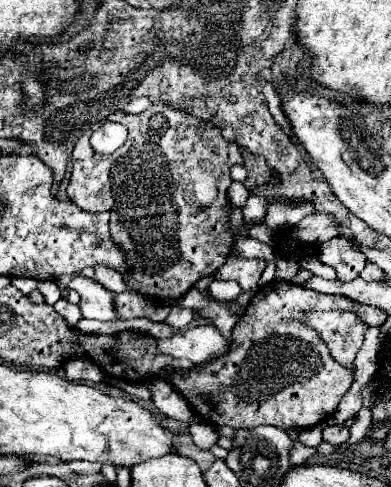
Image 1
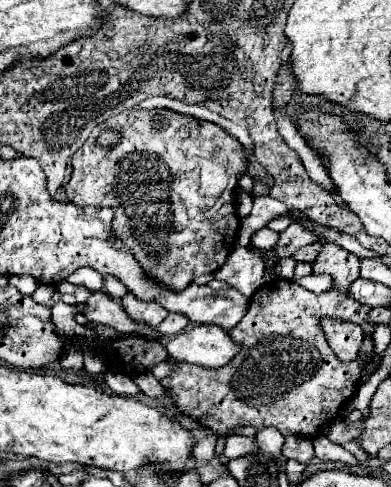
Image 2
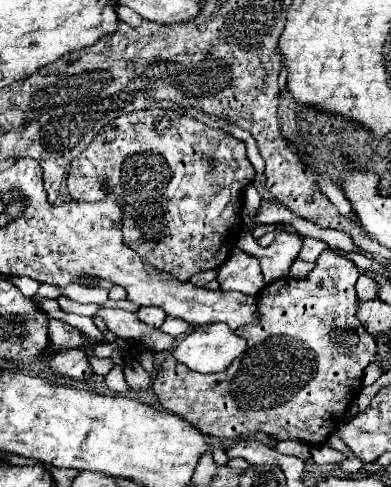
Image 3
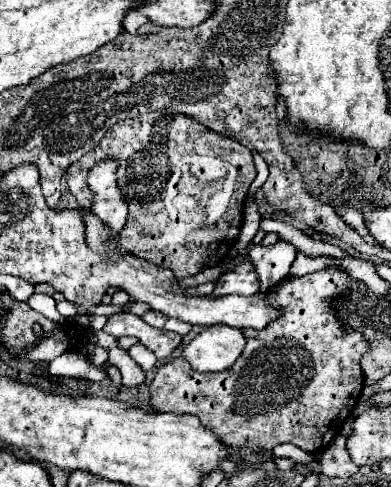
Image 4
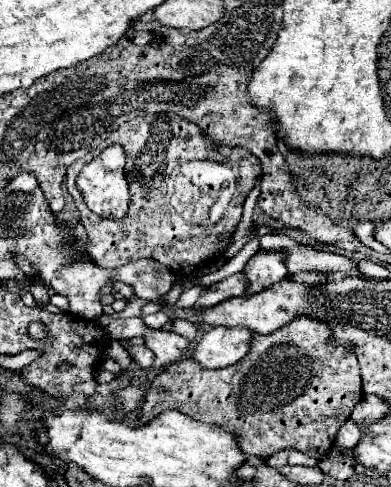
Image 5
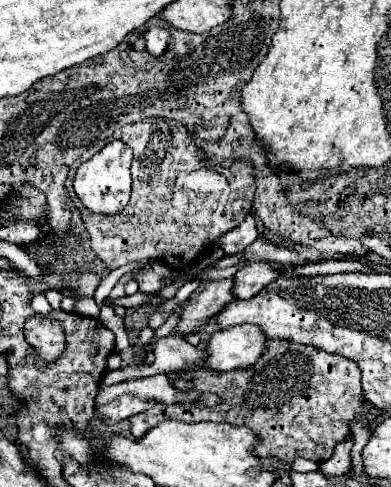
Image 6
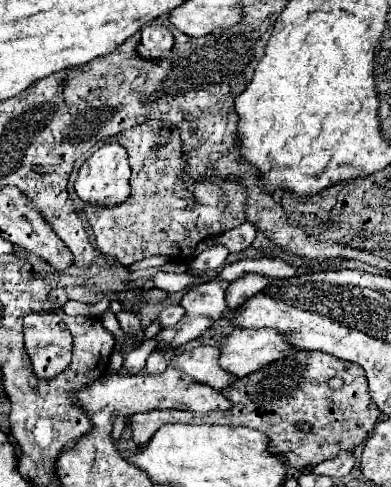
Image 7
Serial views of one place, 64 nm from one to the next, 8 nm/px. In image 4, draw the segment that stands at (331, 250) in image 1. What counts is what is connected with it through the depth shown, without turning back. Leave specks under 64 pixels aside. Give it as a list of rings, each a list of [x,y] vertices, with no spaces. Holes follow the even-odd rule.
[[[328,266],[300,278],[284,278],[280,284],[276,284],[276,288],[270,290],[276,292],[276,308],[284,308],[284,312],[280,312],[280,316],[268,324],[268,328],[242,330],[248,344],[232,368],[202,374],[194,372],[180,358],[168,360],[158,368],[150,384],[152,408],[158,412],[192,414],[204,424],[204,428],[216,432],[218,438],[230,446],[272,450],[282,442],[292,442],[306,452],[324,450],[338,434],[340,424],[346,420],[364,388],[364,372],[360,368],[360,360],[362,354],[368,352],[370,344],[364,340],[364,336],[360,336],[360,332],[344,328],[344,324],[336,320],[334,308],[336,292],[352,288],[352,282],[352,276],[338,266]]]

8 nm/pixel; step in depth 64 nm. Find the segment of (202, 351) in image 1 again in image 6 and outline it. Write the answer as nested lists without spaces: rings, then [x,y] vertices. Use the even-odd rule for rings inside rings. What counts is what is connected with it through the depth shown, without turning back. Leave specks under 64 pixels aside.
[[[252,324],[216,330],[206,344],[206,366],[212,370],[246,368],[258,360],[266,336]]]

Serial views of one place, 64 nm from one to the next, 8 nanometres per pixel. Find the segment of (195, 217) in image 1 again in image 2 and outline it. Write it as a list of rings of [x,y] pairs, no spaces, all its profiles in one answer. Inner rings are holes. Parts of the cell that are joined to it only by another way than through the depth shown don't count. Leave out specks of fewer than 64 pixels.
[[[168,108],[126,110],[92,130],[86,144],[72,156],[72,168],[72,178],[66,186],[66,196],[70,202],[82,208],[112,208],[116,214],[116,238],[122,240],[124,246],[130,246],[132,254],[148,276],[156,276],[156,282],[172,288],[172,292],[184,290],[196,276],[216,272],[236,244],[240,220],[232,214],[236,212],[234,192],[238,188],[238,176],[248,173],[248,160],[242,144],[212,122],[184,116]],[[106,128],[124,132],[120,144],[112,150],[96,146],[96,136]]]

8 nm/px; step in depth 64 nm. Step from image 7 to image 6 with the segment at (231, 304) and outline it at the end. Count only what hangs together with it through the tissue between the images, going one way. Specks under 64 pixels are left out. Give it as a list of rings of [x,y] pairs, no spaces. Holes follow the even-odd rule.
[[[250,260],[244,268],[240,268],[234,276],[234,294],[236,298],[252,298],[272,280],[280,278],[280,270],[274,268],[268,260]],[[270,278],[270,280],[268,280]]]

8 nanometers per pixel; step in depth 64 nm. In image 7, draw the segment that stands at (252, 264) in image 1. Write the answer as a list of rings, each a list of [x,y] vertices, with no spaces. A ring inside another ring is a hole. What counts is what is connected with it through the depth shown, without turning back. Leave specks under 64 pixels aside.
[[[210,280],[190,288],[190,292],[186,292],[182,298],[182,302],[186,302],[186,314],[174,328],[164,328],[156,336],[158,344],[182,346],[192,338],[200,338],[200,334],[228,310],[224,304],[226,288],[226,280]]]

